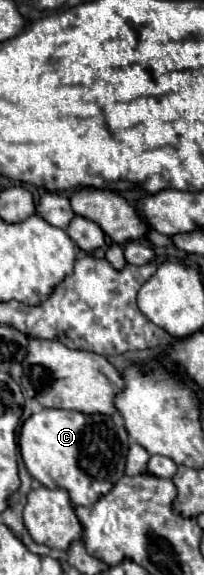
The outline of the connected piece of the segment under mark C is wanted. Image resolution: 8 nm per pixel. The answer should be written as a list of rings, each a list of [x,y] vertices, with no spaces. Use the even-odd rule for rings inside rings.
[[[41,409],[23,423],[19,433],[19,451],[29,475],[49,489],[67,489],[75,507],[93,505],[101,493],[109,493],[113,487],[111,477],[125,475],[127,449],[129,435],[119,415],[85,415],[65,409]]]

